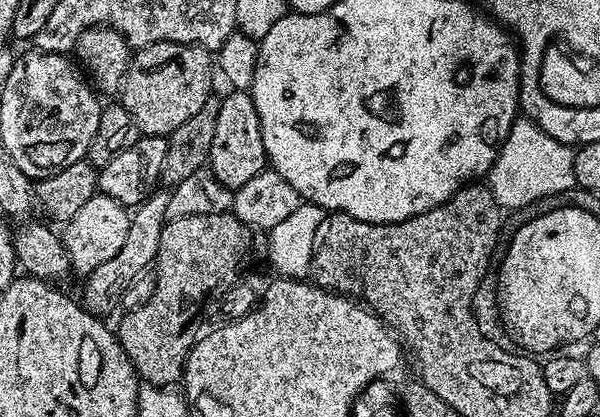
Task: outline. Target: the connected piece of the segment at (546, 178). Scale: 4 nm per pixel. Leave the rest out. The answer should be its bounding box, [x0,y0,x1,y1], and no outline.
[488,116,574,212]

